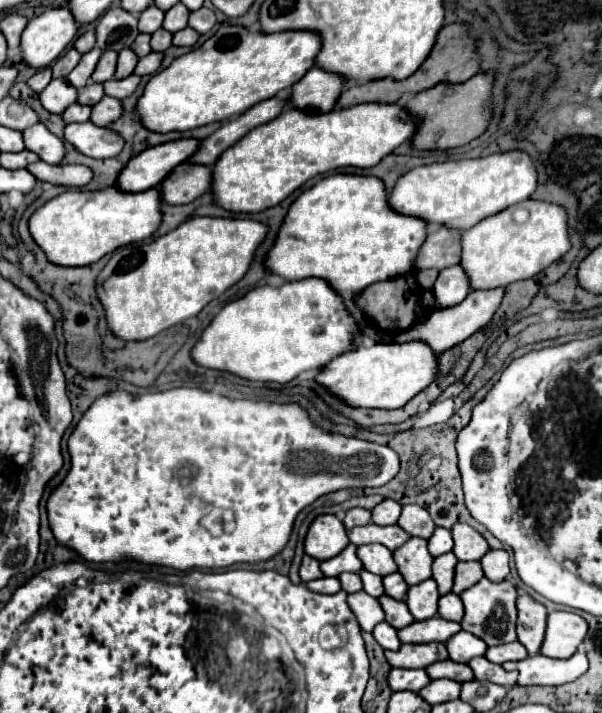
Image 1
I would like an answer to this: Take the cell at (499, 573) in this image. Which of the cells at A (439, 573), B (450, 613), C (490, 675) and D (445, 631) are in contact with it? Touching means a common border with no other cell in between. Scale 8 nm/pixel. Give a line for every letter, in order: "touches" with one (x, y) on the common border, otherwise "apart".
A: apart
B: apart
C: apart
D: apart

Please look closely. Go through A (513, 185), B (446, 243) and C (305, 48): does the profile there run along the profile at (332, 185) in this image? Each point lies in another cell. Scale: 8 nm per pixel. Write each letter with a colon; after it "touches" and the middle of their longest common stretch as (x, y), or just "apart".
A: touches (404, 213)
B: touches (421, 247)
C: apart

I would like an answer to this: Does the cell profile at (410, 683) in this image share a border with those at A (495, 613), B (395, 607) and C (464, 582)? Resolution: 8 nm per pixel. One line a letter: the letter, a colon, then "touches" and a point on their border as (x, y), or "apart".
A: apart
B: apart
C: apart

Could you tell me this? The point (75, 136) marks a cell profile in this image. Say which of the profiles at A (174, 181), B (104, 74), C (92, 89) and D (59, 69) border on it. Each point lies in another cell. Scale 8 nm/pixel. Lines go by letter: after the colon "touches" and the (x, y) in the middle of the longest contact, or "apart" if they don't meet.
A: apart
B: apart
C: apart
D: apart

